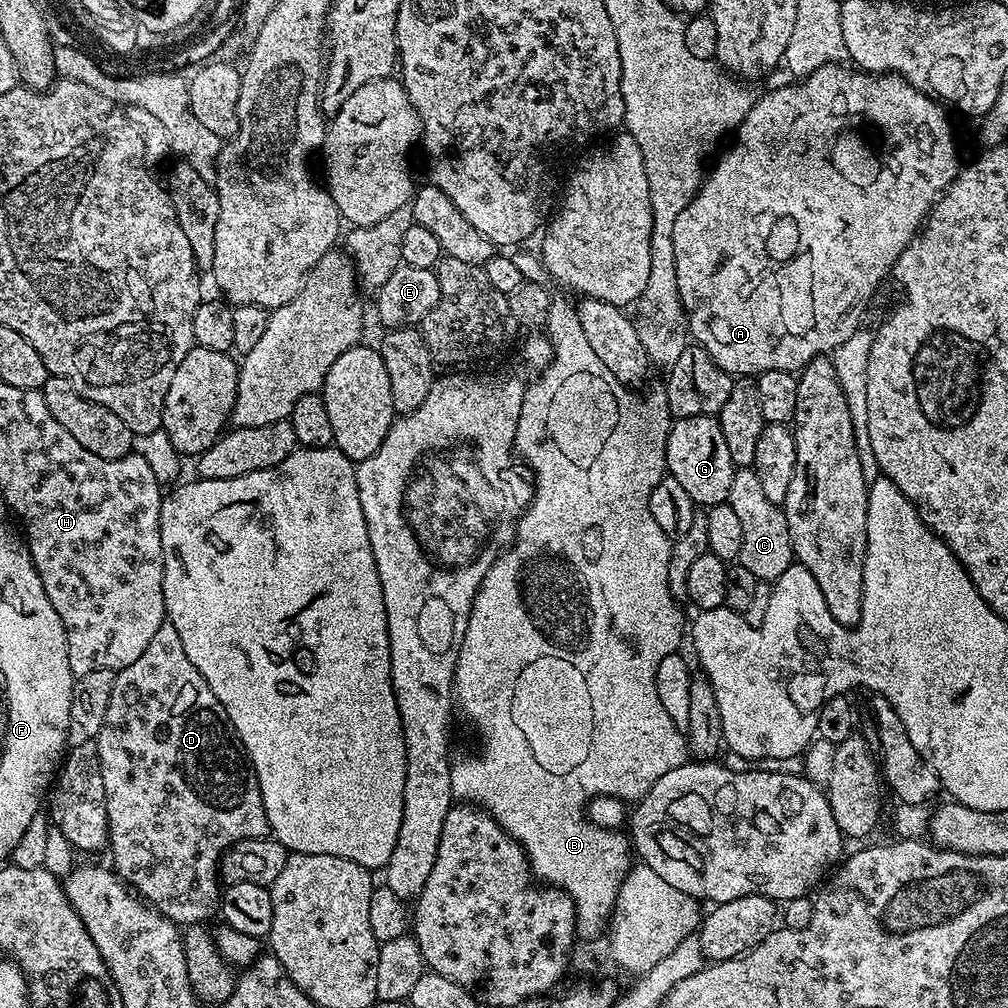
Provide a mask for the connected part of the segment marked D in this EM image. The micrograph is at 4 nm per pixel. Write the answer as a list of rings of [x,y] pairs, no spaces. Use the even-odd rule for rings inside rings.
[[[165,622],[158,626],[154,638],[150,638],[146,650],[141,656],[130,662],[130,666],[121,668],[116,673],[114,690],[110,694],[110,707],[106,709],[106,722],[102,730],[94,737],[100,769],[102,770],[102,786],[106,790],[106,814],[108,815],[108,848],[112,852],[112,864],[117,876],[140,897],[141,900],[157,908],[162,915],[177,926],[190,924],[204,924],[218,912],[218,905],[222,895],[222,881],[220,878],[220,858],[225,850],[234,846],[240,840],[259,840],[269,835],[266,806],[262,806],[262,790],[258,786],[256,772],[244,753],[242,742],[226,714],[222,710],[222,702],[214,698],[214,690],[206,686],[206,678],[198,674],[198,666],[190,662],[186,649],[182,647],[182,637],[174,626]]]

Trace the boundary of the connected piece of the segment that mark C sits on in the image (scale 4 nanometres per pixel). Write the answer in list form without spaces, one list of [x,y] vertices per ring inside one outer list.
[[[736,468],[733,471],[726,502],[742,521],[742,550],[738,563],[746,566],[746,570],[750,570],[750,574],[754,574],[754,578],[761,582],[779,578],[794,562],[790,526],[786,522],[783,507],[766,498],[755,468]]]

